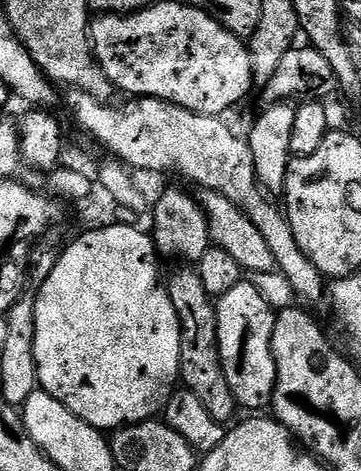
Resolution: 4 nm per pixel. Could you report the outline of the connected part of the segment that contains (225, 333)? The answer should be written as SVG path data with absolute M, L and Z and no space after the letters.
M240 282L215 304L215 321L219 353L225 370L225 378L233 390L233 398L240 409L263 410L270 405L277 382L277 366L271 349L276 313L261 298L257 286Z

